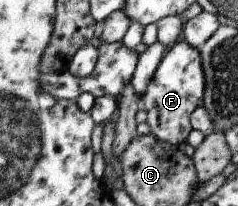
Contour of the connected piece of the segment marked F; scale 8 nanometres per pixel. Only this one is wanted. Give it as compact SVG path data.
M185 40L175 42L163 54L154 69L153 77L146 83L146 90L140 97L140 107L145 110L149 131L159 141L174 146L185 143L190 132L190 113L202 105L204 75L198 48L191 47Z

